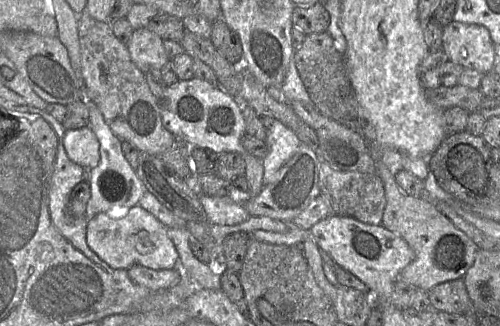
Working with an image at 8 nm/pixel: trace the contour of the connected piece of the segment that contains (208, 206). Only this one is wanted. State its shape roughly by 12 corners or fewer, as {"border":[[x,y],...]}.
{"border":[[233,185],[225,196],[198,198],[213,226],[231,226],[250,216]]}

